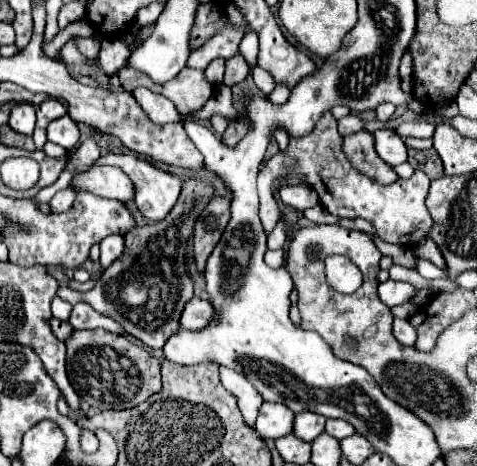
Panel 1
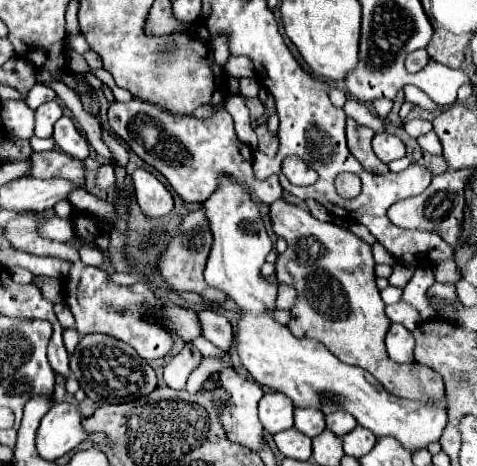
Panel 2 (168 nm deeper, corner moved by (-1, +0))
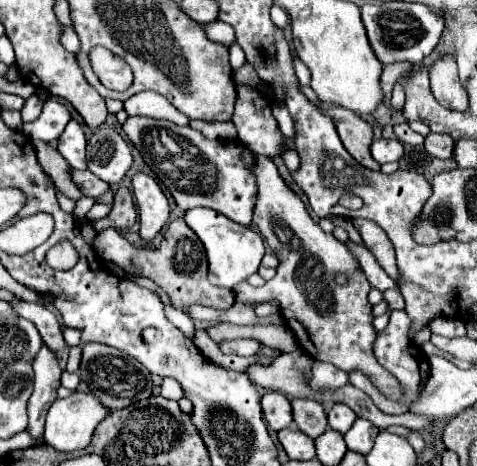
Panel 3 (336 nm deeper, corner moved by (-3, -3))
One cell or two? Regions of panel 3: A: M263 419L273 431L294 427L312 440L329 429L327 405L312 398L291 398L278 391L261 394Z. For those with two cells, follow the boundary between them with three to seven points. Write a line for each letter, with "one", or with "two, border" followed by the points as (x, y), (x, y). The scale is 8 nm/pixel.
A: two, border (291, 398), (291, 412), (293, 426)

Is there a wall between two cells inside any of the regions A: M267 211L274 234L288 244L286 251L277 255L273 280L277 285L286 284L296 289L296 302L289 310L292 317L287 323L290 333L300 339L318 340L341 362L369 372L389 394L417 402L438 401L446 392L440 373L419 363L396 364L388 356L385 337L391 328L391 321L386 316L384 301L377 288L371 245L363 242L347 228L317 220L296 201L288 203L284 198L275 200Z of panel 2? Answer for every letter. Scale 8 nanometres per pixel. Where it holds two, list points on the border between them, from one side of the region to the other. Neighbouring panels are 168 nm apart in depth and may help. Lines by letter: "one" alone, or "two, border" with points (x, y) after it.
A: one

